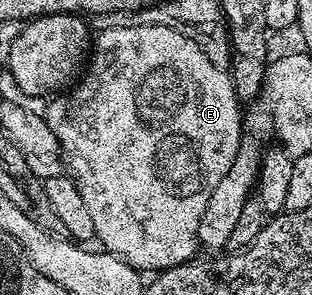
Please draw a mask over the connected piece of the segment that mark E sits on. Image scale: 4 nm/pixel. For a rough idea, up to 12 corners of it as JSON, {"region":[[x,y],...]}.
{"region":[[177,27],[98,32],[46,104],[94,238],[196,258],[243,136]]}

